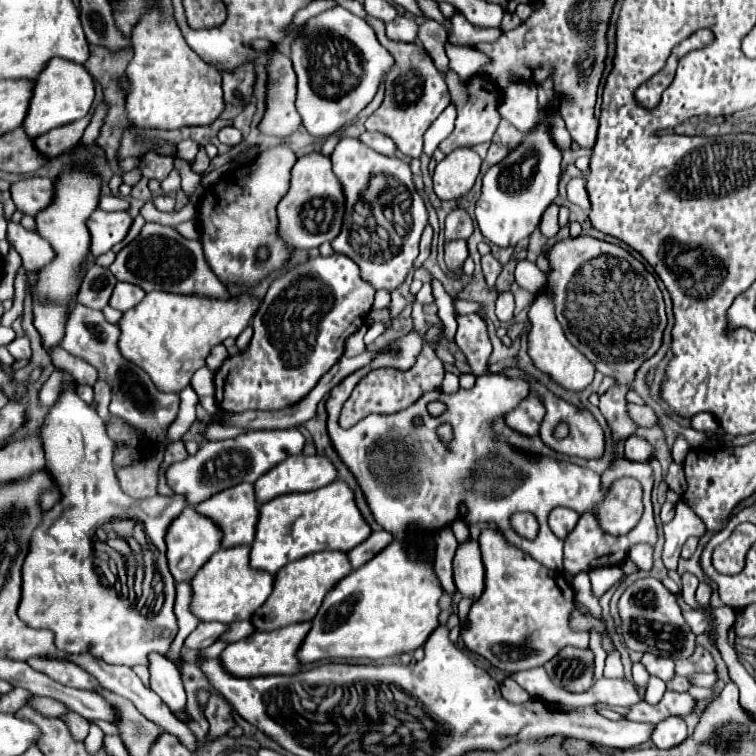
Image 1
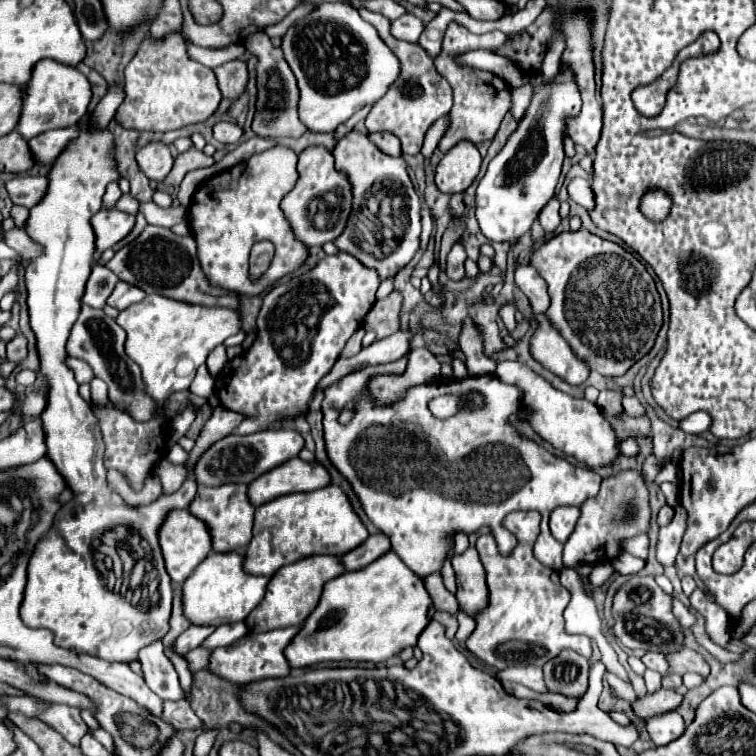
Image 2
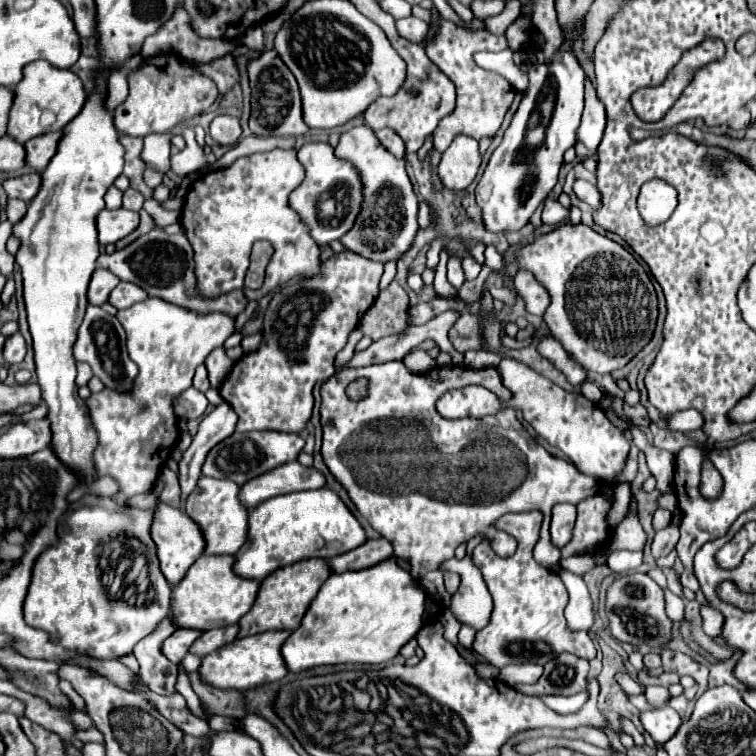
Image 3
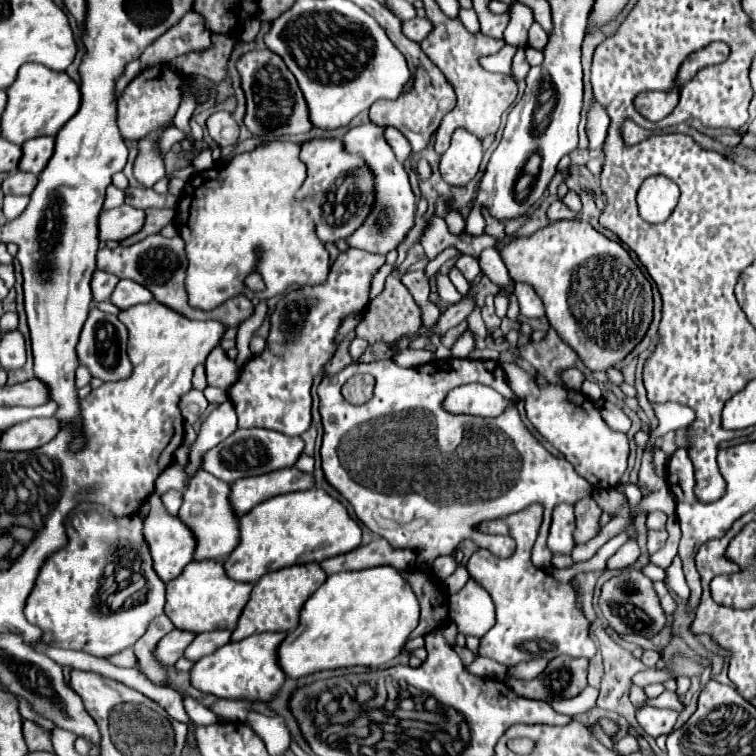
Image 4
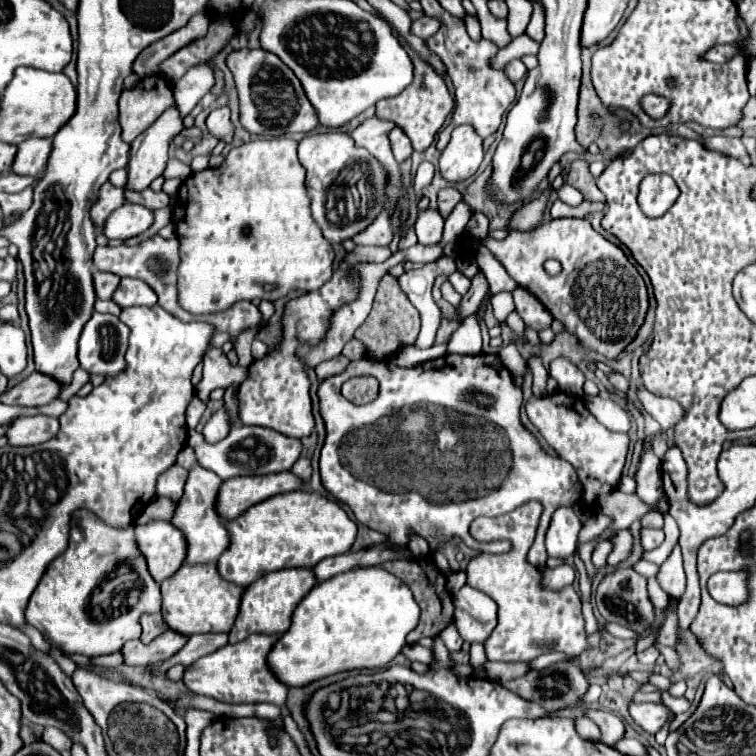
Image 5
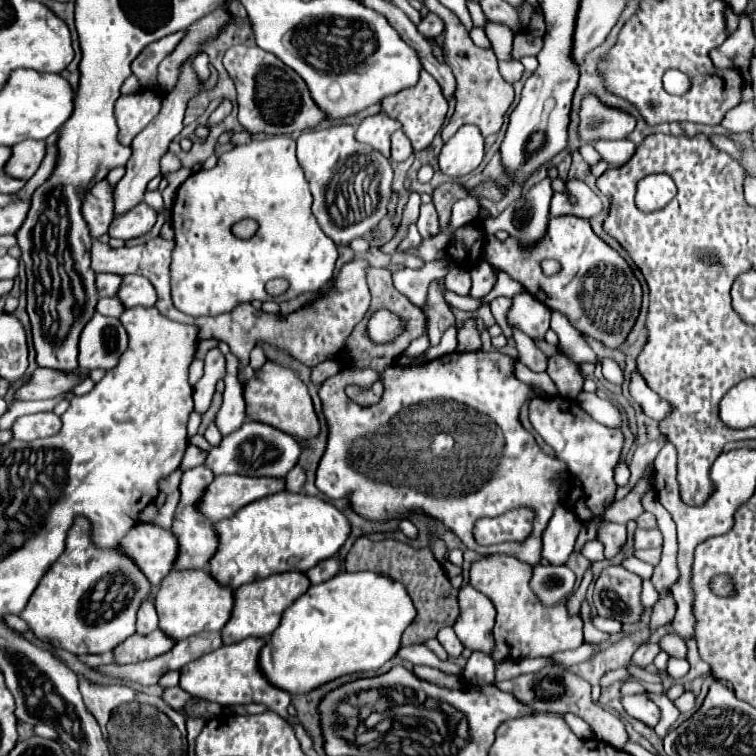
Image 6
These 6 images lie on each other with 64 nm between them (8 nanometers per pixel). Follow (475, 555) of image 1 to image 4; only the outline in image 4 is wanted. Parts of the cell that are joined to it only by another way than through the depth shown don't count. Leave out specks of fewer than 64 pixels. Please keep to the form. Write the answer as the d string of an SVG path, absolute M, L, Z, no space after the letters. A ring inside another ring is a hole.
M440 556L433 562L432 570L439 579L447 578L451 575L460 564L458 564L451 556ZM468 578L464 588L448 598L448 616L464 636L480 638L494 624L494 604L482 586Z

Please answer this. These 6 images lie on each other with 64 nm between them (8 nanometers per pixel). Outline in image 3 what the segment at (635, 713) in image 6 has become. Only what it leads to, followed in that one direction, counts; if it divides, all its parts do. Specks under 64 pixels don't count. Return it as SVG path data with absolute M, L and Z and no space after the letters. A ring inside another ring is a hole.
M670 706L660 708L660 710L646 710L646 712L642 712L640 718L642 718L644 730L652 736L652 740L656 744L668 742L682 726L680 714L676 710L672 710Z

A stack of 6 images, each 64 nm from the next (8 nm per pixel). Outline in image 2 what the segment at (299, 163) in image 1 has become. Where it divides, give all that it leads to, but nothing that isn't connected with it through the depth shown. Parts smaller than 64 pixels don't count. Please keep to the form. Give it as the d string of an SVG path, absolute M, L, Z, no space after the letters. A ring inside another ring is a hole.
M310 146L306 148L300 158L298 158L298 182L296 186L284 196L280 204L286 220L290 222L290 228L302 244L308 248L312 246L322 246L324 242L336 240L340 232L344 230L344 224L348 220L348 212L352 210L352 190L348 184L348 178L334 168L332 152L326 150L324 146ZM320 212L330 212L326 224L318 226L316 216Z

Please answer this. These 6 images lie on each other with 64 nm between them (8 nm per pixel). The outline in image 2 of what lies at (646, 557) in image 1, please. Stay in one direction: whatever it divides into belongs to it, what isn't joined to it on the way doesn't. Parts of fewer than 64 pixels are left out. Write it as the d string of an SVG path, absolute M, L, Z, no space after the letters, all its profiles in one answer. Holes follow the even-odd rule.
M636 536L632 540L628 540L628 544L624 544L624 552L642 558L646 562L648 558L648 536Z

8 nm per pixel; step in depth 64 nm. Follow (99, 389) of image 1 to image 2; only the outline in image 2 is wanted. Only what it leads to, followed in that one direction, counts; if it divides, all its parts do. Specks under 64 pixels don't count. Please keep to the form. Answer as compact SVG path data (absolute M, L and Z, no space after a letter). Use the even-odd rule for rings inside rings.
M94 377L90 382L90 388L92 403L104 406L109 400L107 384L99 378Z

